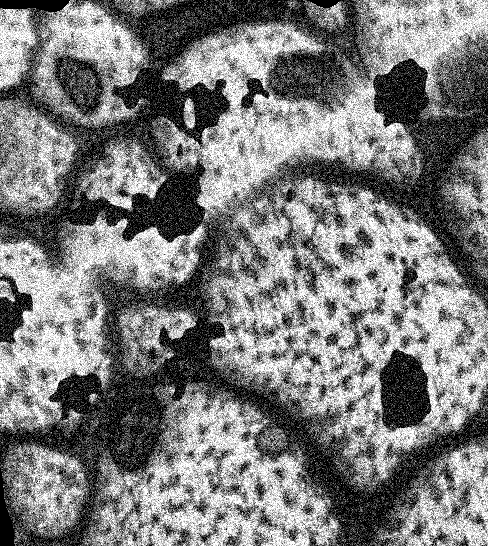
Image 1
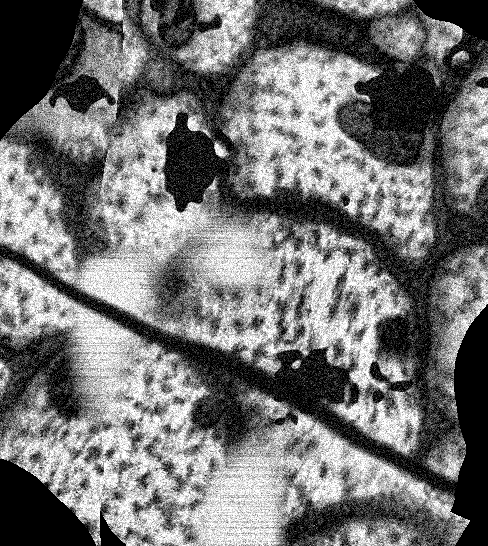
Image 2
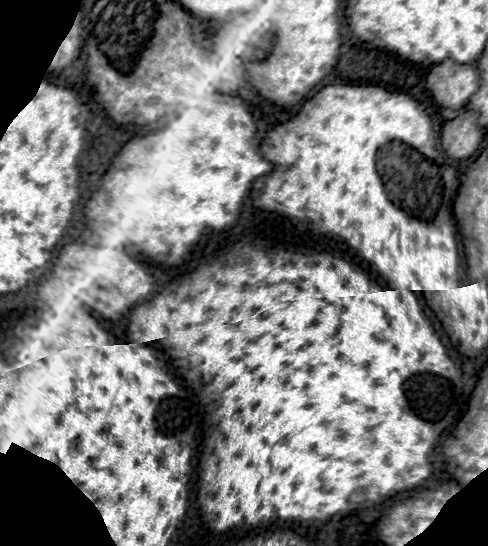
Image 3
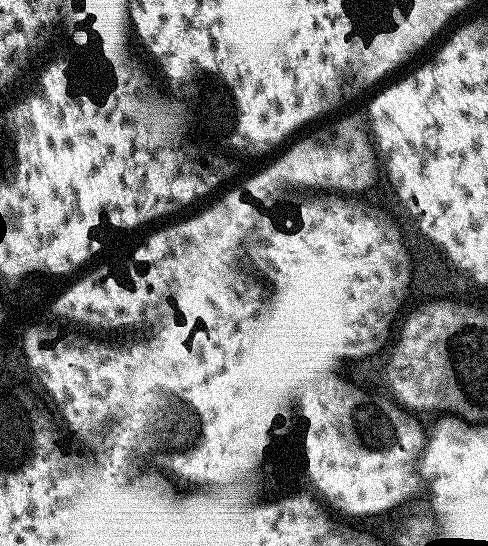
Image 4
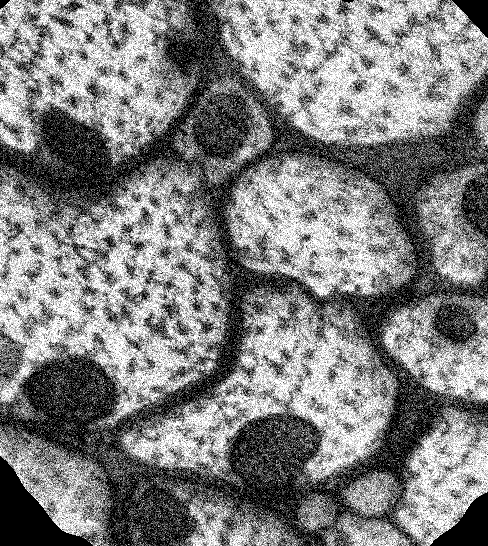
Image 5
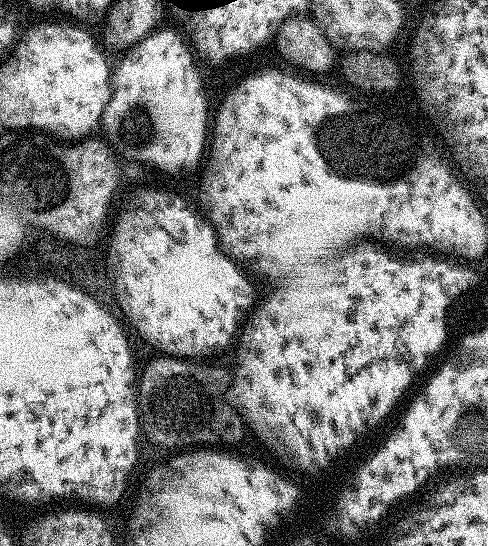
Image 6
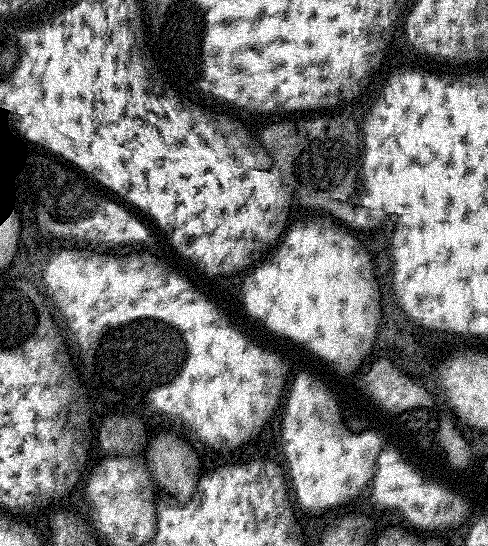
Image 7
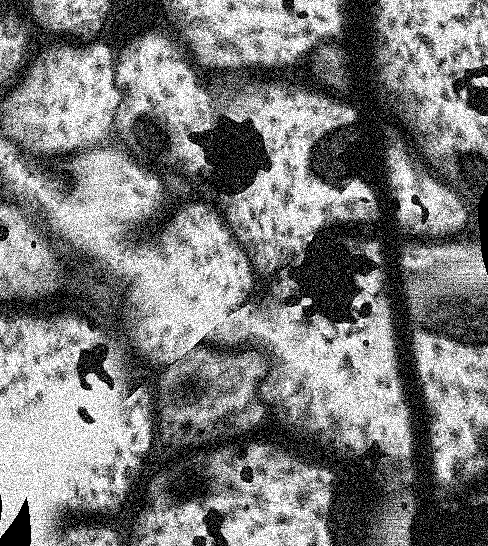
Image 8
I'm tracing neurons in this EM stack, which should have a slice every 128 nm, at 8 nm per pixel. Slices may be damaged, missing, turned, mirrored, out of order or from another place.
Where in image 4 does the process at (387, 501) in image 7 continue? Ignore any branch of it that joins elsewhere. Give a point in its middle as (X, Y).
(479, 476)

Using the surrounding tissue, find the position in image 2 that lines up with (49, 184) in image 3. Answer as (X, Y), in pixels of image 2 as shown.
(43, 243)

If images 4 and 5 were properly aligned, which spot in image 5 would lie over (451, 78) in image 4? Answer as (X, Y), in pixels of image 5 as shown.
(308, 1)

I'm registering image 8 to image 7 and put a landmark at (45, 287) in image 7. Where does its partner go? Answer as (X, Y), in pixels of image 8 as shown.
(450, 193)

